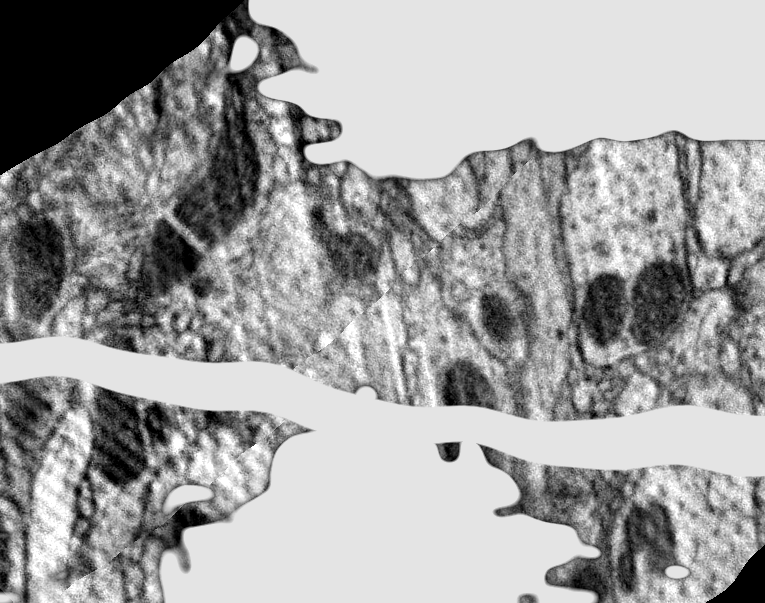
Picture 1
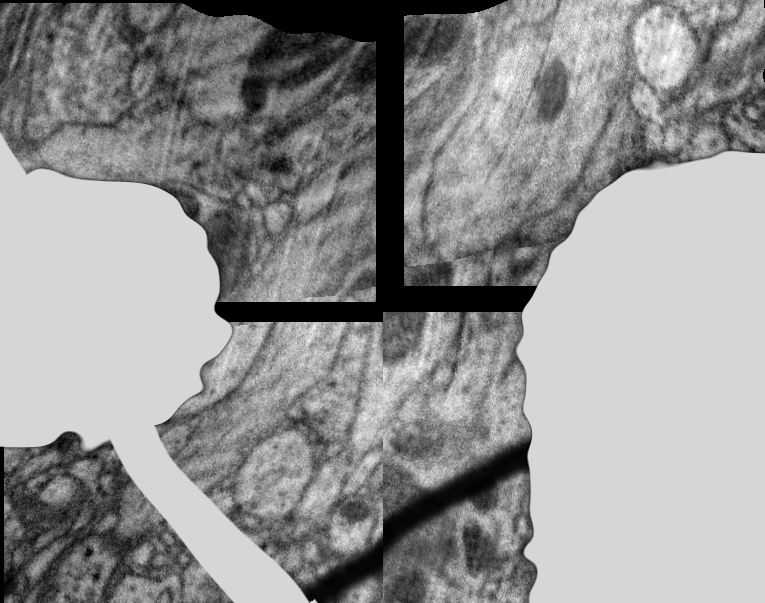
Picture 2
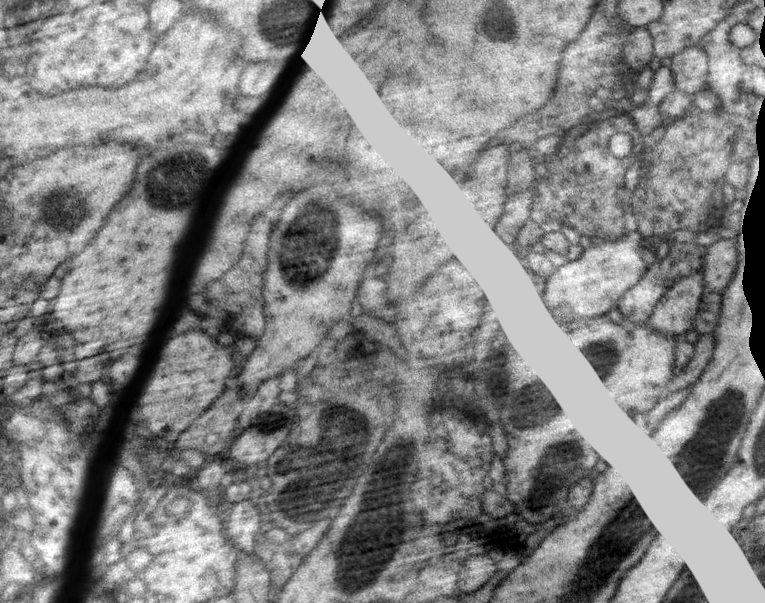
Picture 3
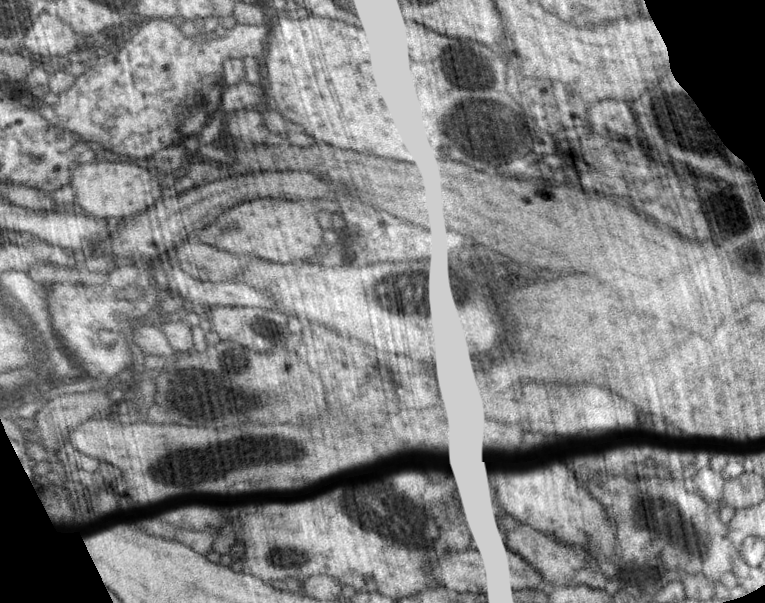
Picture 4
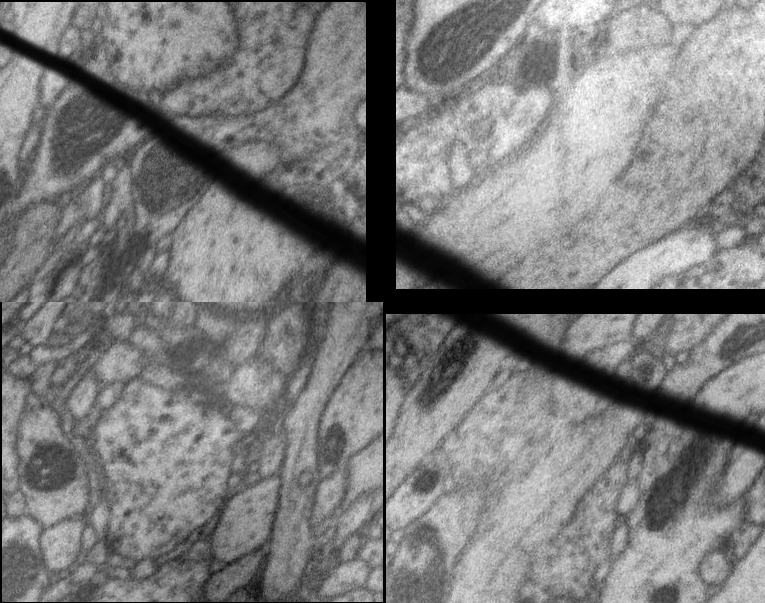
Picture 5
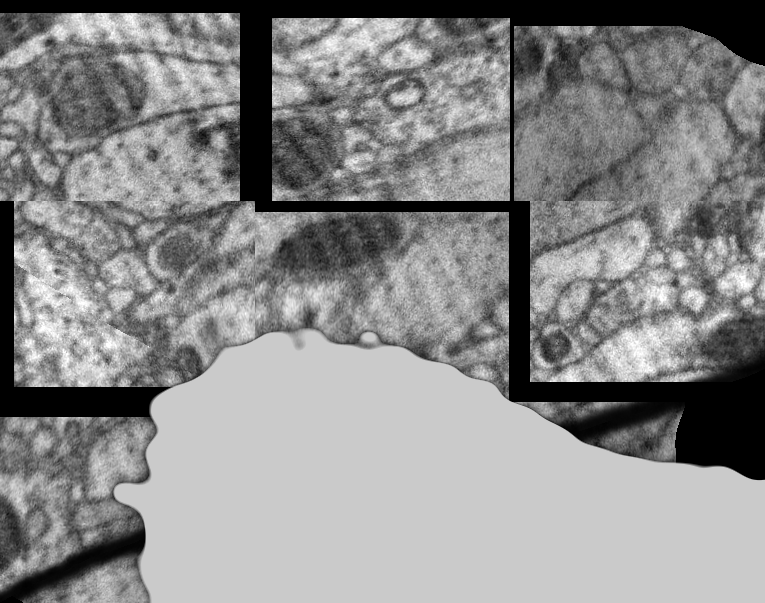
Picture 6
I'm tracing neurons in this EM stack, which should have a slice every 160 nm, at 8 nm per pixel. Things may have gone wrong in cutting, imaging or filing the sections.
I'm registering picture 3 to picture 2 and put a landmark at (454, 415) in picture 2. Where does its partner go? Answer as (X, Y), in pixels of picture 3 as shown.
(373, 322)

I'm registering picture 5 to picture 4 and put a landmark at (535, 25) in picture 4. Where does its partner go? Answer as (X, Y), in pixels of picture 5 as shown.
(246, 130)

